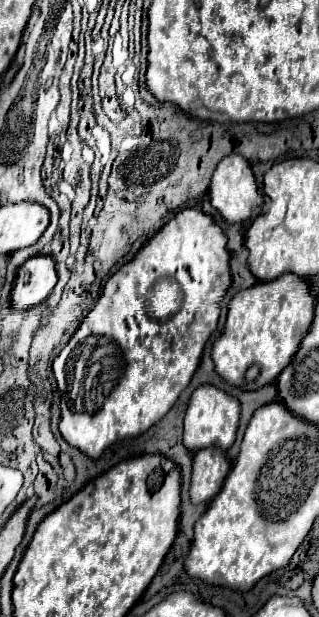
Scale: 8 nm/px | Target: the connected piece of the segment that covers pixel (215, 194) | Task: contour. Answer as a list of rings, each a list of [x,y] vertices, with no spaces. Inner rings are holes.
[[[230,154],[226,156],[214,170],[214,176],[212,176],[212,184],[210,184],[210,202],[212,206],[228,220],[228,222],[246,222],[250,218],[256,218],[260,212],[262,212],[262,204],[264,204],[264,198],[260,196],[258,192],[258,186],[256,186],[256,180],[254,180],[254,172],[248,164],[248,160],[244,160],[242,156],[238,154]]]

